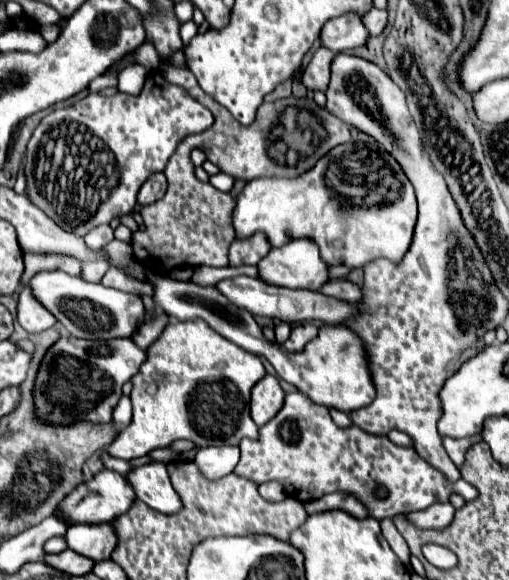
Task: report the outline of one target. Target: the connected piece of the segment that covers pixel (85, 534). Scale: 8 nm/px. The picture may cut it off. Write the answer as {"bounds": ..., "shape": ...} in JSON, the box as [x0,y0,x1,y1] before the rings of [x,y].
{"bounds":[65,524,117,562],"shape":[[[75,524],[65,534],[67,546],[95,562],[107,560],[117,544],[111,524]]]}

